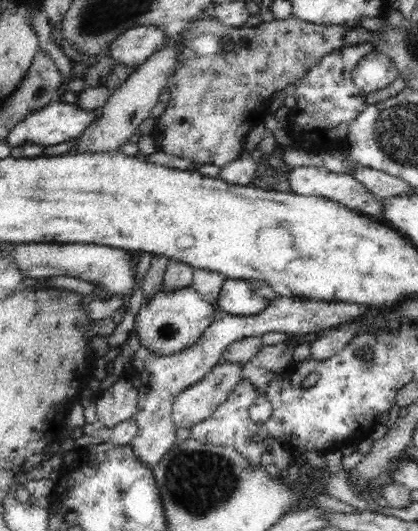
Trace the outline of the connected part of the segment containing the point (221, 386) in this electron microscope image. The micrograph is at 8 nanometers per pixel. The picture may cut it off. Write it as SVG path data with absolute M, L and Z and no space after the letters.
M222 361L204 379L181 391L172 407L172 421L176 429L190 429L195 423L208 419L228 399L234 386L244 380L243 366Z

